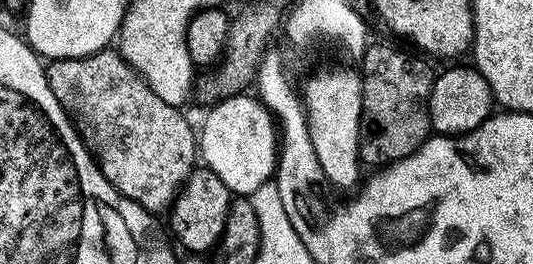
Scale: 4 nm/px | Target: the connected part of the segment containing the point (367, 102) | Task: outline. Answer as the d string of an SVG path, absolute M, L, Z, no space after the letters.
M371 42L360 55L362 120L358 157L363 164L371 163L371 168L374 169L381 169L408 157L416 149L420 149L420 145L432 134L429 93L436 75L434 71L430 72L430 67L426 64L429 62L425 58L406 51L389 47L386 43Z

